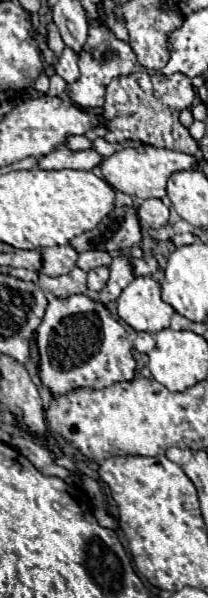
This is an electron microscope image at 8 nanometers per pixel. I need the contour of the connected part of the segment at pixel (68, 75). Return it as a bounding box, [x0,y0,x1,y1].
[55,46,79,82]

